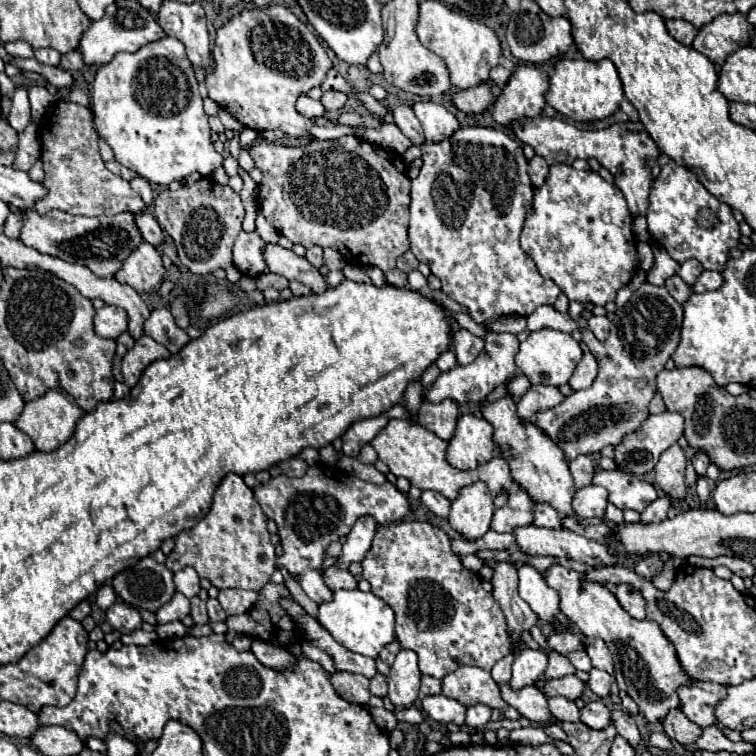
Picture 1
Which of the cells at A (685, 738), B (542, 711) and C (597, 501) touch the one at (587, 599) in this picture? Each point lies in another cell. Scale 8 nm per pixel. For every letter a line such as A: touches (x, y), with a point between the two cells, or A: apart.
A: touches (668, 712)
B: apart
C: apart

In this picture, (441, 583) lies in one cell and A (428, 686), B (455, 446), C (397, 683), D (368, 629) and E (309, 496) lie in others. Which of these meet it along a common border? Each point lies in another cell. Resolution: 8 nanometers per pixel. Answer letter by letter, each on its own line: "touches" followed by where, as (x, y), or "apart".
A: touches (432, 675)
B: apart
C: touches (417, 658)
D: touches (390, 607)
E: touches (393, 521)

